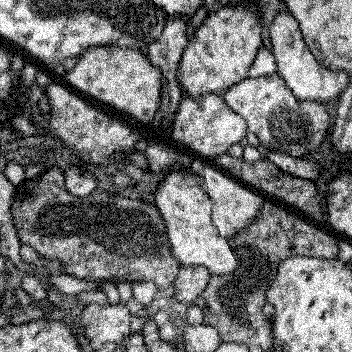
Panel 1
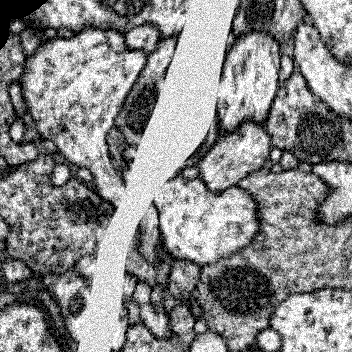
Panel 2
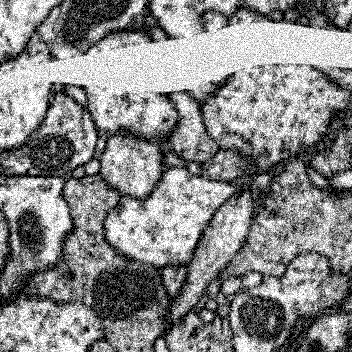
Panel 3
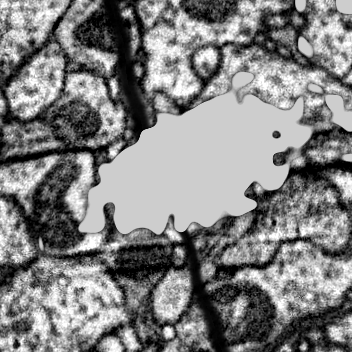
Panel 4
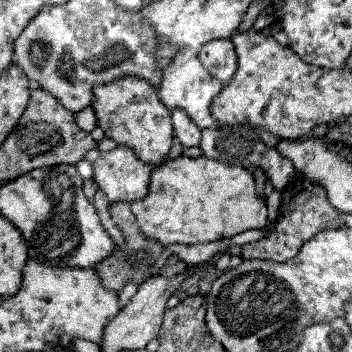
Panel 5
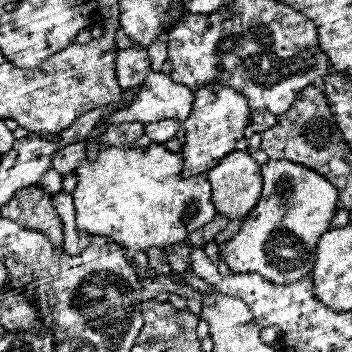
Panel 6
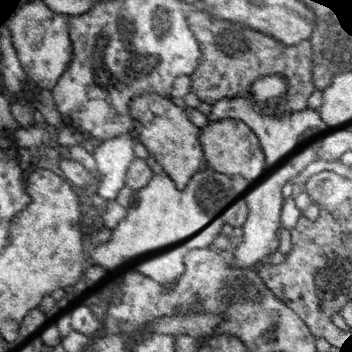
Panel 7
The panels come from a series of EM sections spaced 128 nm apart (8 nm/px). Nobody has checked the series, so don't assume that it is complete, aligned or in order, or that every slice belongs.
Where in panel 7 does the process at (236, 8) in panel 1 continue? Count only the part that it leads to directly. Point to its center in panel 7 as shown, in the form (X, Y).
(165, 130)

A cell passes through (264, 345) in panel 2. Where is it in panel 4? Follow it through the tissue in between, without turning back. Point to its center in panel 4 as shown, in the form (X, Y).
(127, 336)

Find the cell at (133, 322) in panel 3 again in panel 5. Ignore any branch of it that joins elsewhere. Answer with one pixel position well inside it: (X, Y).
(133, 263)

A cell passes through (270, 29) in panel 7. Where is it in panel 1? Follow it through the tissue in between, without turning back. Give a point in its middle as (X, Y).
(310, 81)

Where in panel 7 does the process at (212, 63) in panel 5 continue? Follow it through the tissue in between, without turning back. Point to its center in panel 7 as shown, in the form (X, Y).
(76, 173)

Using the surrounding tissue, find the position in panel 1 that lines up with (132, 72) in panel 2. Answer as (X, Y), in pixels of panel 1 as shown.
(140, 110)

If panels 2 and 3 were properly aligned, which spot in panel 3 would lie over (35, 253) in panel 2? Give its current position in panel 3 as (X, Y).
(311, 277)

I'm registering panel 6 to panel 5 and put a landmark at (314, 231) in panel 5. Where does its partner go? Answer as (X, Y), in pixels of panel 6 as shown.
(26, 229)

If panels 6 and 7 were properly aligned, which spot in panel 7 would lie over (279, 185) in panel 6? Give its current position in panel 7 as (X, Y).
(251, 111)

